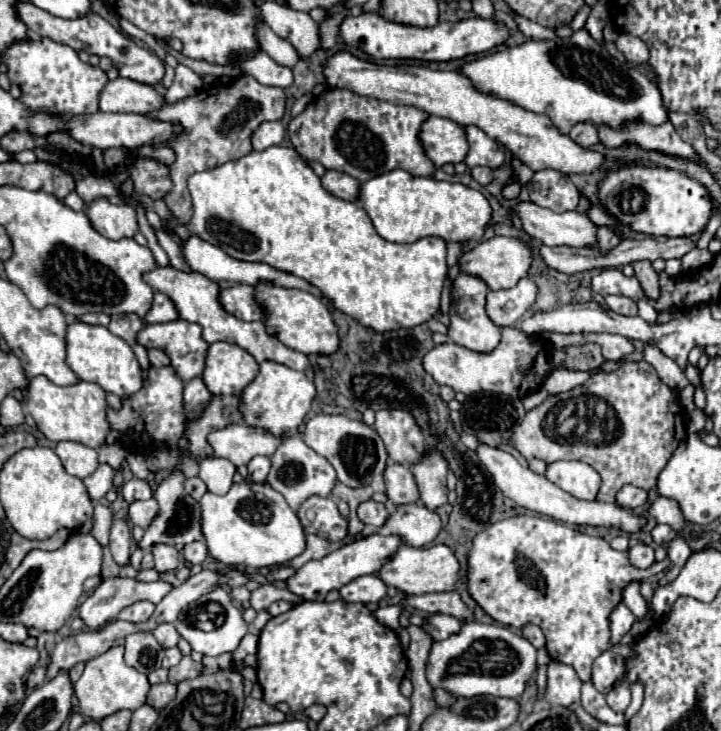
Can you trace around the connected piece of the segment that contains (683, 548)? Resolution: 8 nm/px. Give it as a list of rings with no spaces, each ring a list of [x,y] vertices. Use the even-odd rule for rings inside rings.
[[[676,537],[676,539],[672,539],[672,541],[668,543],[666,551],[668,551],[668,559],[672,561],[672,565],[670,565],[668,573],[664,575],[664,579],[660,579],[660,583],[666,583],[666,579],[674,579],[674,575],[678,575],[682,563],[684,563],[684,561],[688,559],[688,555],[690,555],[690,545],[688,545],[688,541],[686,541],[684,537]]]

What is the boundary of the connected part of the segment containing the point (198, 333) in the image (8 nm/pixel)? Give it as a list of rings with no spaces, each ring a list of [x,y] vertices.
[[[184,319],[146,325],[138,343],[148,349],[160,349],[172,359],[172,367],[182,381],[190,381],[204,371],[208,343],[202,339],[202,327]]]

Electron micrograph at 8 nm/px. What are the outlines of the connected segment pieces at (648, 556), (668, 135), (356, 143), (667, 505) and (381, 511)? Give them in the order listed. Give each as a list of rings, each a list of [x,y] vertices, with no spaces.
[[[638,543],[628,549],[628,559],[638,569],[648,569],[654,563],[654,549],[650,545]]]
[[[632,121],[632,123],[626,123],[618,131],[610,127],[600,127],[600,141],[606,147],[620,147],[622,143],[634,141],[644,149],[658,149],[658,151],[664,151],[666,155],[698,159],[692,145],[680,139],[680,135],[674,131],[670,121],[662,125],[648,125],[642,121]]]
[[[326,89],[322,95],[314,97],[312,103],[298,115],[292,117],[288,123],[288,137],[294,145],[294,149],[306,157],[308,161],[318,161],[326,169],[336,169],[342,173],[352,175],[360,183],[394,171],[394,169],[404,169],[412,175],[424,175],[432,177],[434,173],[434,163],[426,157],[420,141],[418,141],[418,131],[420,125],[426,121],[426,113],[414,107],[404,107],[404,105],[394,105],[388,101],[378,101],[378,99],[368,99],[354,95],[352,91],[346,89]]]
[[[658,497],[656,501],[650,503],[648,507],[648,513],[652,519],[658,519],[658,523],[666,523],[670,525],[676,533],[682,533],[684,531],[684,515],[678,507],[678,503],[674,503],[672,499],[666,499],[666,497]]]
[[[364,501],[360,507],[358,507],[358,517],[362,523],[366,525],[374,525],[374,527],[382,527],[384,521],[388,519],[388,509],[384,503],[378,503],[378,501]]]

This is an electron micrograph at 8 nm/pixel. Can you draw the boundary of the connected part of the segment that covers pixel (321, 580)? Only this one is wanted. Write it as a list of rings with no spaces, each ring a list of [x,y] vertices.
[[[372,533],[368,537],[360,537],[360,539],[356,539],[356,541],[348,543],[348,545],[342,545],[340,549],[332,551],[324,559],[310,561],[304,567],[300,567],[294,573],[294,577],[290,577],[286,581],[288,589],[292,593],[296,593],[296,595],[302,595],[306,601],[324,601],[328,591],[340,589],[346,583],[350,583],[352,579],[356,579],[356,577],[372,575],[372,573],[380,571],[380,567],[396,555],[400,545],[402,545],[402,537],[400,535],[378,535],[378,533]]]

